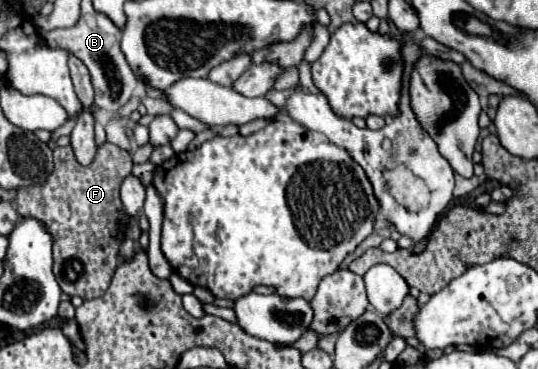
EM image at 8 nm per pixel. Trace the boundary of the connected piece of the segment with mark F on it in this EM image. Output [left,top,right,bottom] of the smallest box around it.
[16,142,142,300]

